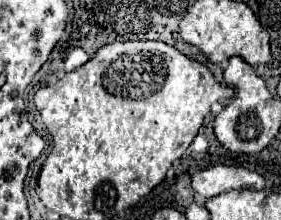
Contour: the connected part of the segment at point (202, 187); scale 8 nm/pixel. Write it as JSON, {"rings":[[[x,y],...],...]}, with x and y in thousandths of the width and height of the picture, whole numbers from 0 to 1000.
{"rings":[[[769,745],[769,755],[712,773],[683,800],[690,873],[719,882],[733,909],[762,900],[804,864],[868,864],[868,855],[925,864],[932,845],[940,845],[940,809],[925,791],[854,764],[854,755]]]}

